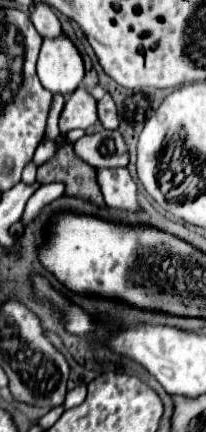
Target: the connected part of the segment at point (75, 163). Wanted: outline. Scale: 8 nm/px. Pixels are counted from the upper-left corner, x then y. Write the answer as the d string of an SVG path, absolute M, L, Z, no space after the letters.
M61 146L49 162L37 168L37 182L61 182L65 184L67 196L87 200L97 208L105 208L101 188L97 182L97 170L85 164L83 160L77 160L77 156L73 156L71 146Z

